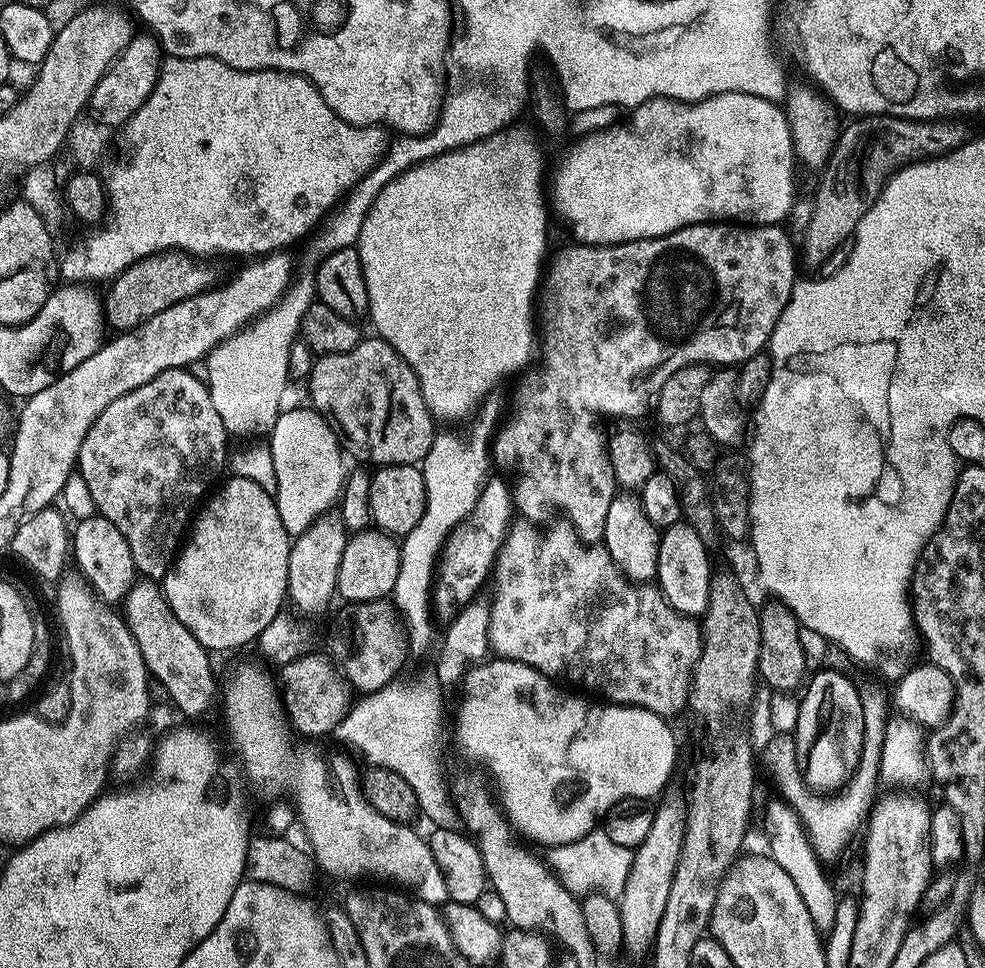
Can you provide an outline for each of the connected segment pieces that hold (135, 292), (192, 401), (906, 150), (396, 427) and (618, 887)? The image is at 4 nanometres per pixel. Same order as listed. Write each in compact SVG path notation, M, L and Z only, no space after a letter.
M175 250L158 252L134 262L107 285L108 297L105 295L102 300L104 324L116 334L132 332L154 318L154 314L162 314L162 310L170 310L170 306L208 291L213 287L214 279L204 264L207 263L189 256L187 252Z
M171 368L162 374L158 374L158 378L150 378L150 382L146 382L146 386L138 386L138 390L130 390L130 394L110 402L110 406L106 406L106 410L102 410L102 414L98 414L98 418L90 426L90 430L80 447L78 474L82 478L86 478L86 486L90 490L90 498L94 498L97 513L106 517L110 522L114 522L114 526L118 526L122 538L126 538L126 546L130 546L134 566L141 577L160 582L163 581L165 574L172 567L182 547L182 541L189 531L190 521L193 519L198 505L205 499L206 491L204 492L204 487L212 483L212 485L215 485L221 479L220 471L226 468L229 463L228 441L230 441L230 435L226 426L222 424L222 419L218 416L217 411L214 410L207 383L201 377L199 380L188 368Z
M866 116L852 122L849 128L847 125L836 141L831 165L833 176L816 200L808 233L804 236L803 259L805 256L808 260L820 260L830 255L840 240L847 241L897 168L913 160L943 156L965 143L966 135L956 124L959 123L903 120L901 116Z
M379 338L361 339L354 350L338 354L317 355L312 361L312 372L308 375L306 387L311 407L315 408L342 437L342 444L349 453L353 452L365 465L383 466L385 464L419 465L430 454L438 428L431 410L423 400L418 378L414 370Z
M603 830L586 834L578 838L578 842L555 845L549 852L552 853L546 856L547 863L571 892L587 894L599 891L617 898L622 894L626 880L630 878L634 857L633 849L618 846L618 842L612 841L610 834Z

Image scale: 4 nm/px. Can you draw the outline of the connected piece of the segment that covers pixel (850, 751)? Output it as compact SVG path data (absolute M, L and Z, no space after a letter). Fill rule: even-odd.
M820 672L814 676L803 689L804 697L800 696L798 700L800 709L794 737L797 745L803 749L802 768L809 787L813 790L837 790L847 783L858 766L862 752L861 689L850 677L840 672Z

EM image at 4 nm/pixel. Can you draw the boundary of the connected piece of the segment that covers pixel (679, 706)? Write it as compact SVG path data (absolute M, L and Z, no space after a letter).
M524 522L528 524L519 524L515 523L511 529L508 531L508 539L505 541L503 548L501 549L498 557L498 568L504 571L504 581L501 582L500 585L496 588L496 601L493 599L491 601L490 607L492 610L492 614L490 616L490 630L488 631L488 636L490 639L491 649L495 652L497 657L503 658L505 660L517 660L518 662L522 662L526 666L530 666L534 670L538 670L542 674L546 674L547 676L551 676L553 678L559 678L561 681L564 680L573 680L576 685L581 689L587 690L589 693L592 692L601 692L603 699L605 701L614 703L614 704L635 704L637 708L645 708L646 710L650 710L654 714L658 714L659 716L663 716L665 718L673 718L672 716L676 716L680 711L685 711L688 708L688 690L692 686L692 671L694 670L694 666L696 665L696 659L698 658L698 654L700 653L700 642L702 639L702 630L701 627L697 624L697 621L692 618L687 618L685 616L681 616L680 613L673 610L672 607L668 605L668 601L665 600L663 592L657 590L655 587L648 586L645 592L639 592L639 587L633 586L631 581L625 579L623 575L620 573L620 567L618 567L615 562L610 558L610 554L607 550L602 546L587 546L583 540L580 539L579 536L576 535L575 532L572 531L571 527L563 526L564 528L552 528L548 533L539 532L537 525L532 522Z

